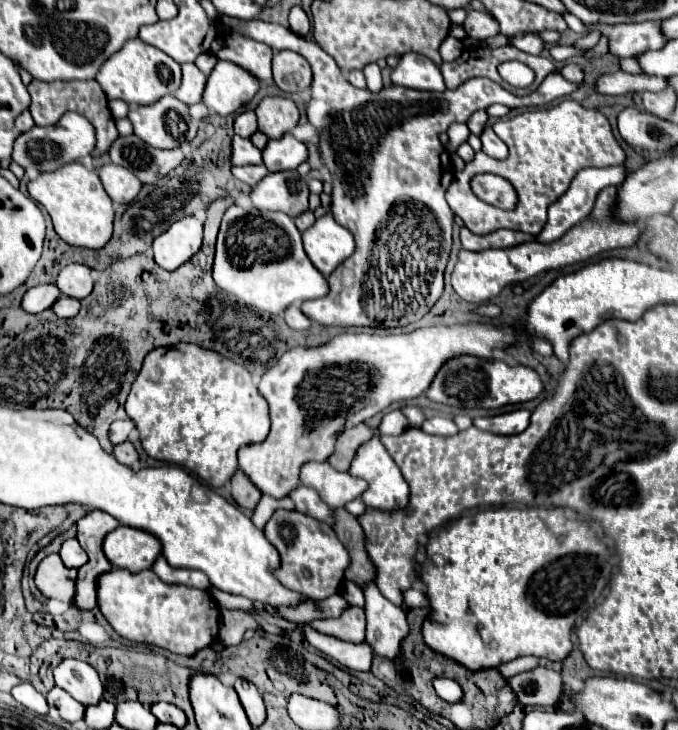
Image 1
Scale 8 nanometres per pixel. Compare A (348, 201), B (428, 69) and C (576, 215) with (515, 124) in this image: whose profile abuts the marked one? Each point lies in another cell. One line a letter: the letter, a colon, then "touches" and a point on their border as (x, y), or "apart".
A: touches (447, 201)
B: apart
C: touches (576, 174)

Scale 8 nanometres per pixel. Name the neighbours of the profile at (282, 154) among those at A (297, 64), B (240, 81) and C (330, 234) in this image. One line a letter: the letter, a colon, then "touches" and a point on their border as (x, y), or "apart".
A: apart
B: apart
C: apart

